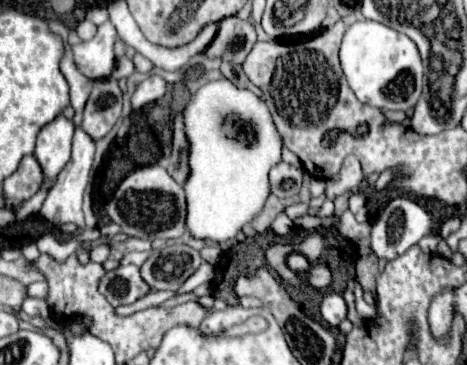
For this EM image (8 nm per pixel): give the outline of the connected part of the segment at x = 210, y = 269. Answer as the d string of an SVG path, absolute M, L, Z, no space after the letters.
M202 262L202 266L176 290L176 294L188 294L188 292L192 292L194 288L198 288L200 284L212 282L212 278L214 278L214 266L208 264L208 262Z

